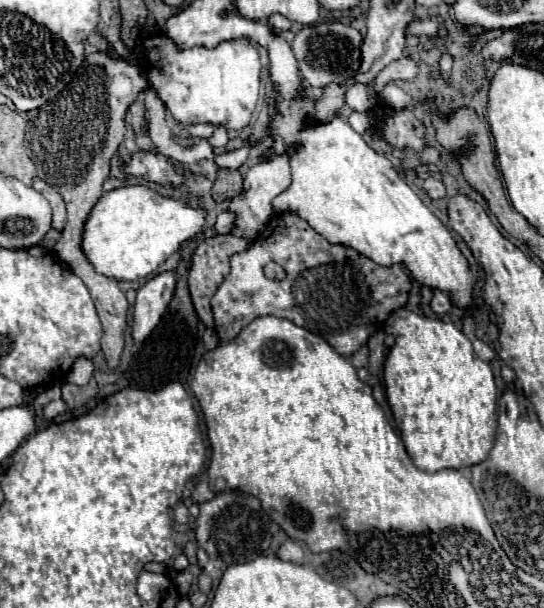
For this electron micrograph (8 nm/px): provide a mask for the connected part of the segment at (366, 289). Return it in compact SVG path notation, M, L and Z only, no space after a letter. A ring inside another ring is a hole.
M280 212L274 216L274 224L270 222L268 228L250 242L248 250L234 254L230 258L232 270L224 278L222 286L212 298L212 314L216 320L216 334L222 344L234 340L244 326L248 326L258 316L278 316L294 322L300 328L314 332L316 336L324 338L338 354L350 356L358 346L366 344L372 332L382 328L384 320L392 310L398 310L406 304L408 292L412 288L412 280L404 264L394 264L392 268L384 268L370 258L358 254L354 248L330 244L322 238L310 224L294 212ZM266 262L278 262L286 270L284 280L270 280L264 276L262 268Z

